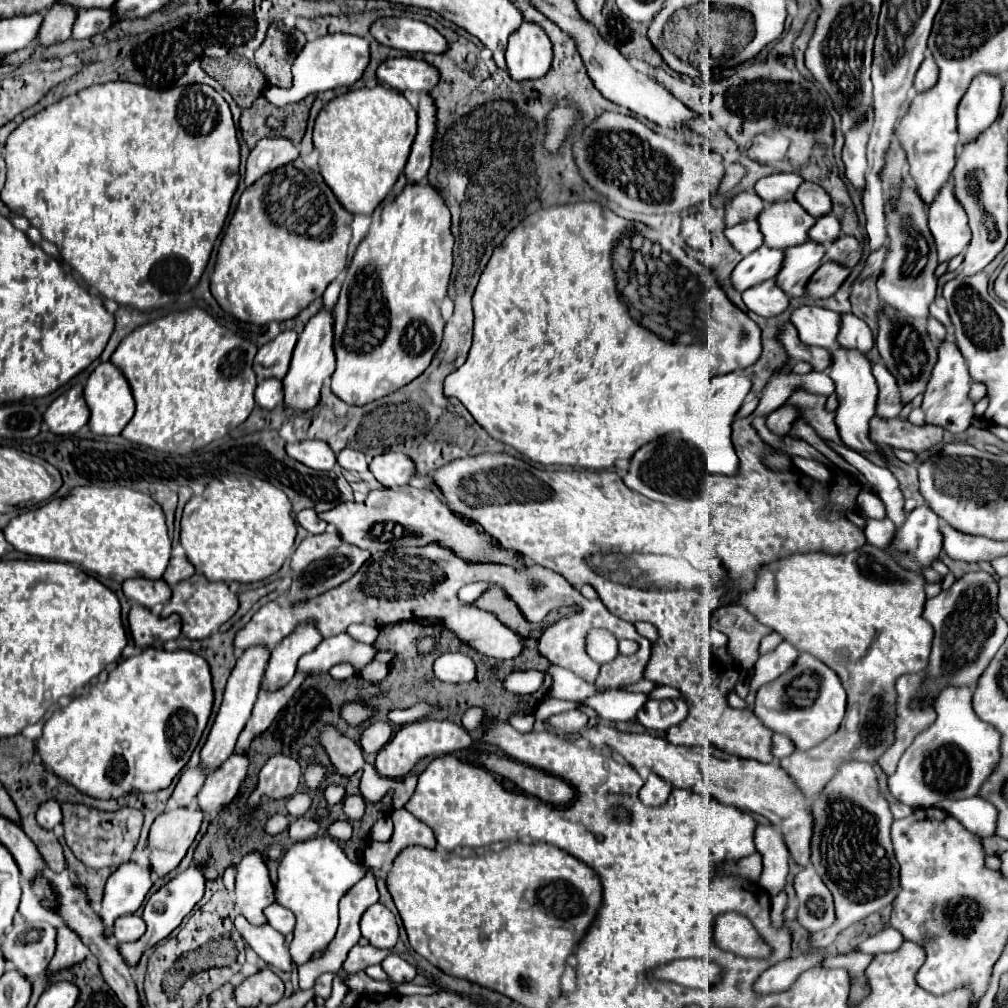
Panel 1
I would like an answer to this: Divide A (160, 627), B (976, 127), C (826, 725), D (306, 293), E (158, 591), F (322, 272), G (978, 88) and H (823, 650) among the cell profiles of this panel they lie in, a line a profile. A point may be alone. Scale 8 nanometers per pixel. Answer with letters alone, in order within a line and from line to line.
A
B G
C
D F
E
H

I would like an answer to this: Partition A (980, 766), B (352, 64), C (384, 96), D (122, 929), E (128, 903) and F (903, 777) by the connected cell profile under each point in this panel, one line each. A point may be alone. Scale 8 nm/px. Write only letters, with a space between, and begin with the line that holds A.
A F
B
C
D
E

